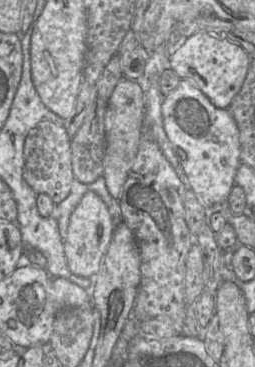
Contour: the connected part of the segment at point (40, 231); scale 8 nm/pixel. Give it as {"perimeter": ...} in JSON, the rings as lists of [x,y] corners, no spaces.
{"perimeter":[[[37,203],[36,209],[36,214],[43,220],[42,222],[39,222],[37,225],[29,225],[29,227],[24,227],[24,224],[21,224],[21,222],[18,224],[24,249],[39,250],[46,258],[46,270],[50,276],[70,280],[86,289],[92,298],[96,275],[87,278],[76,276],[70,272],[64,254],[64,241],[60,236],[57,219],[52,215],[49,217],[41,216]]]}

